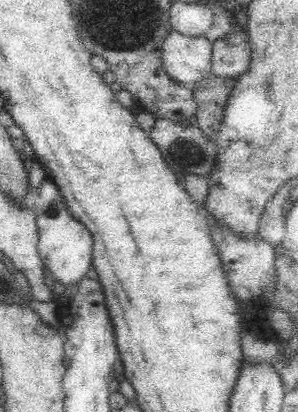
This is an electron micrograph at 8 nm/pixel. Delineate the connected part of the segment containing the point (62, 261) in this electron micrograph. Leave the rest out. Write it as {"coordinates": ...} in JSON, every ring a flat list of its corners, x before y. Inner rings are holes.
{"coordinates":[[47,177,32,199,32,205,38,226,37,253,39,253,43,270,47,270,56,282,65,287,80,283,92,264,93,239,89,230,67,211,65,199,61,199,59,187]]}

